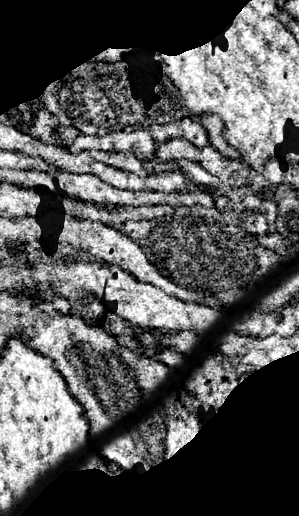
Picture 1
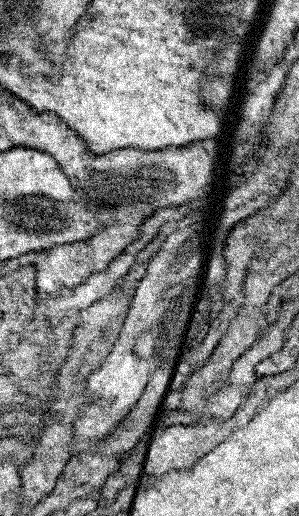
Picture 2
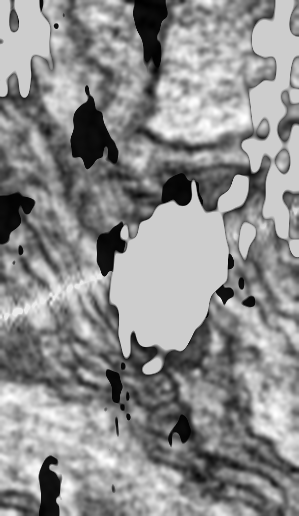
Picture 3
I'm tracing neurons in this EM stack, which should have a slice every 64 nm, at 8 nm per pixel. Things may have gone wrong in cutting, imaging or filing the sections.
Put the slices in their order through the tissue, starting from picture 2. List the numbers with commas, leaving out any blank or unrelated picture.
2, 1, 3

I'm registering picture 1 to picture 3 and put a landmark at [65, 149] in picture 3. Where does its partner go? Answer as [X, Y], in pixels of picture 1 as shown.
[4, 265]

